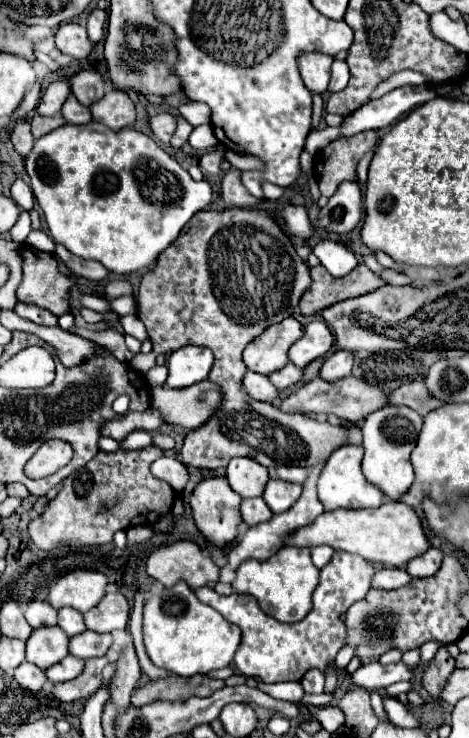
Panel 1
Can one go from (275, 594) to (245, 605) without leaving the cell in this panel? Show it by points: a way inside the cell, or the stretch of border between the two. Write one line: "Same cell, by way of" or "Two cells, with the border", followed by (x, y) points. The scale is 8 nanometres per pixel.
Two cells, with the border (235, 591), (240, 594), (251, 594), (256, 598), (260, 608), (268, 616), (272, 616), (272, 618), (283, 623), (301, 622), (311, 611)

